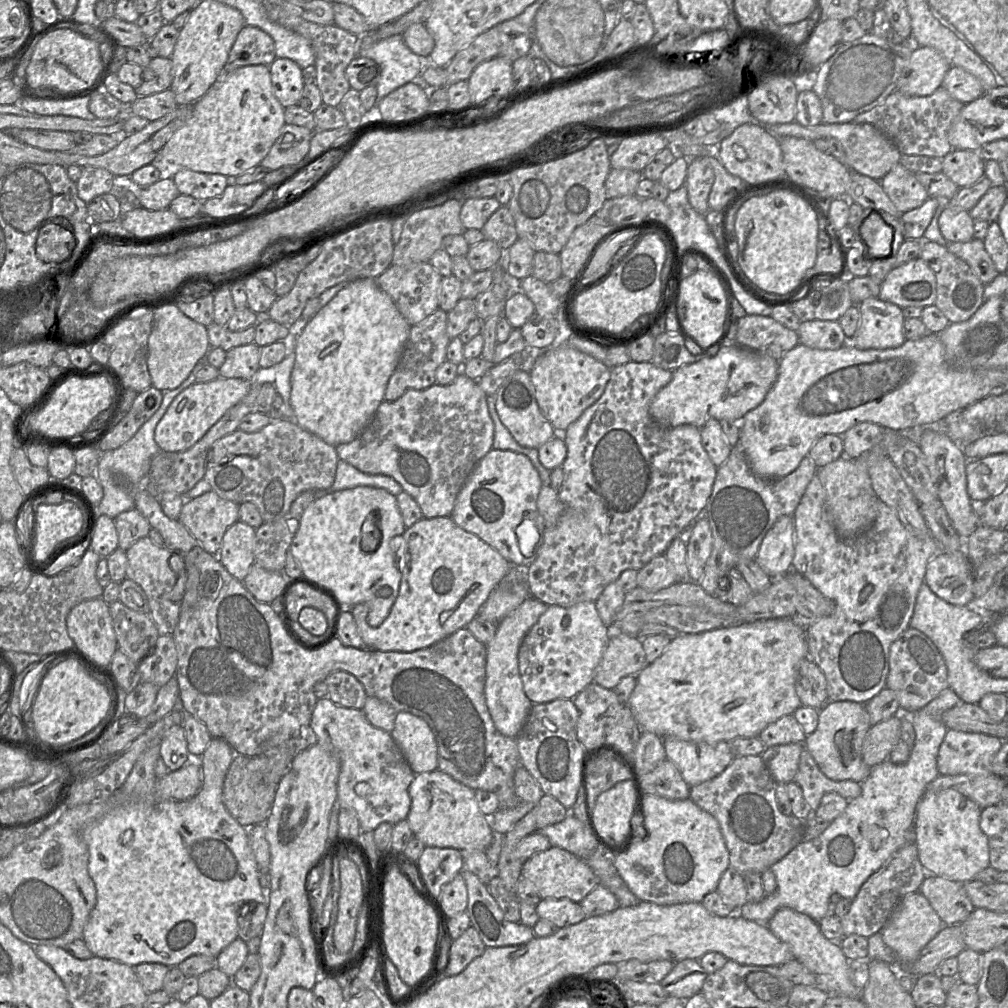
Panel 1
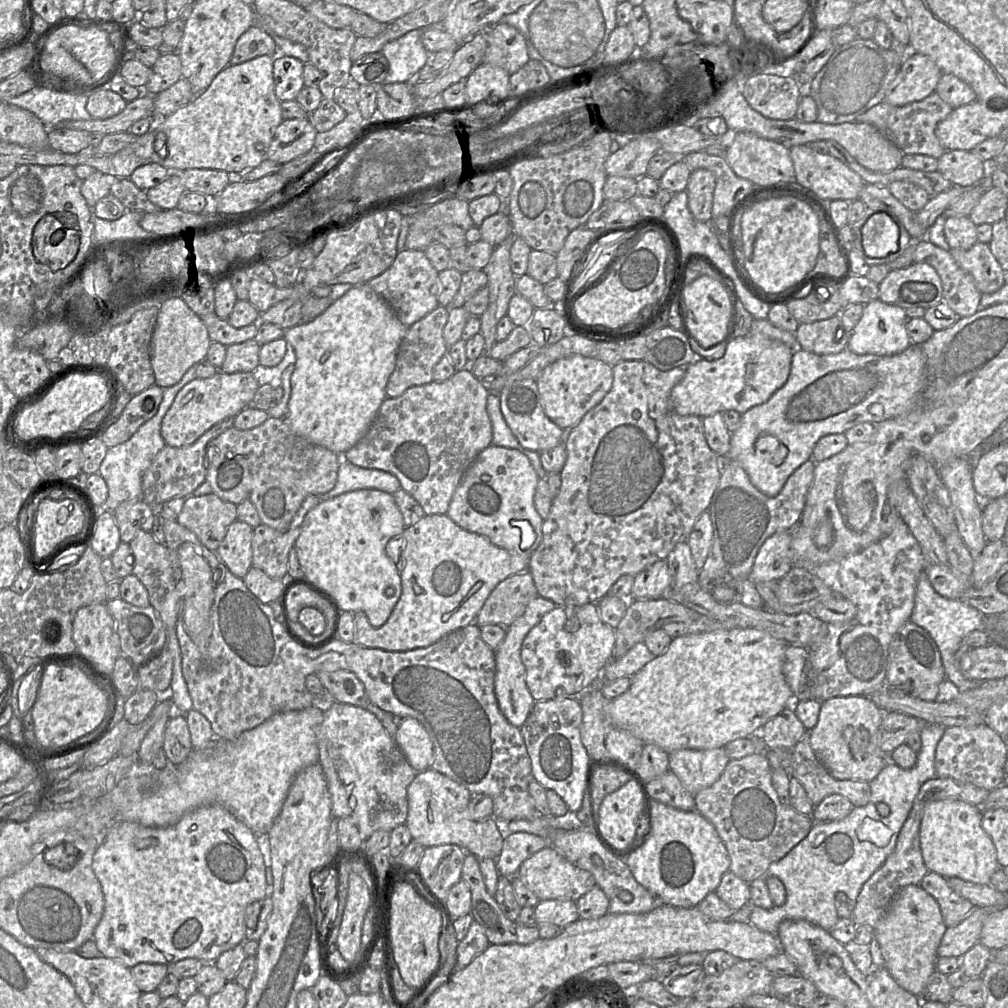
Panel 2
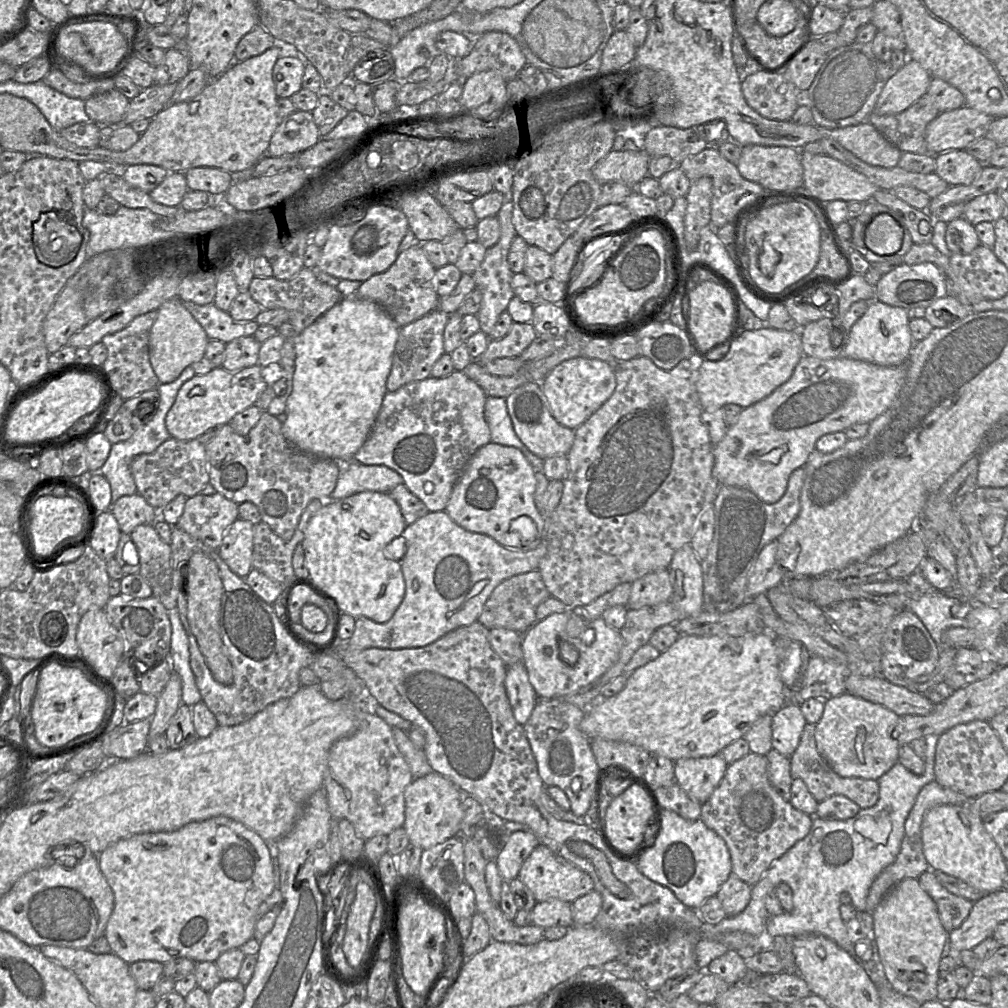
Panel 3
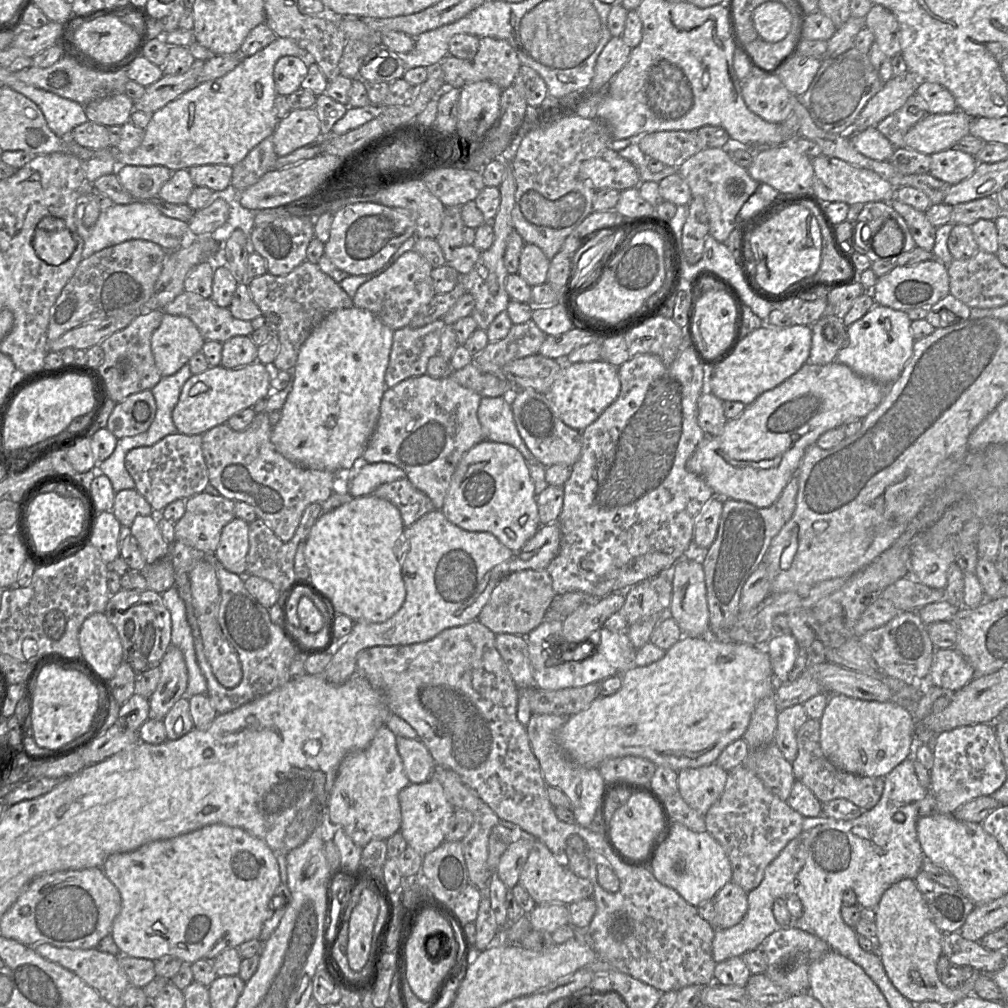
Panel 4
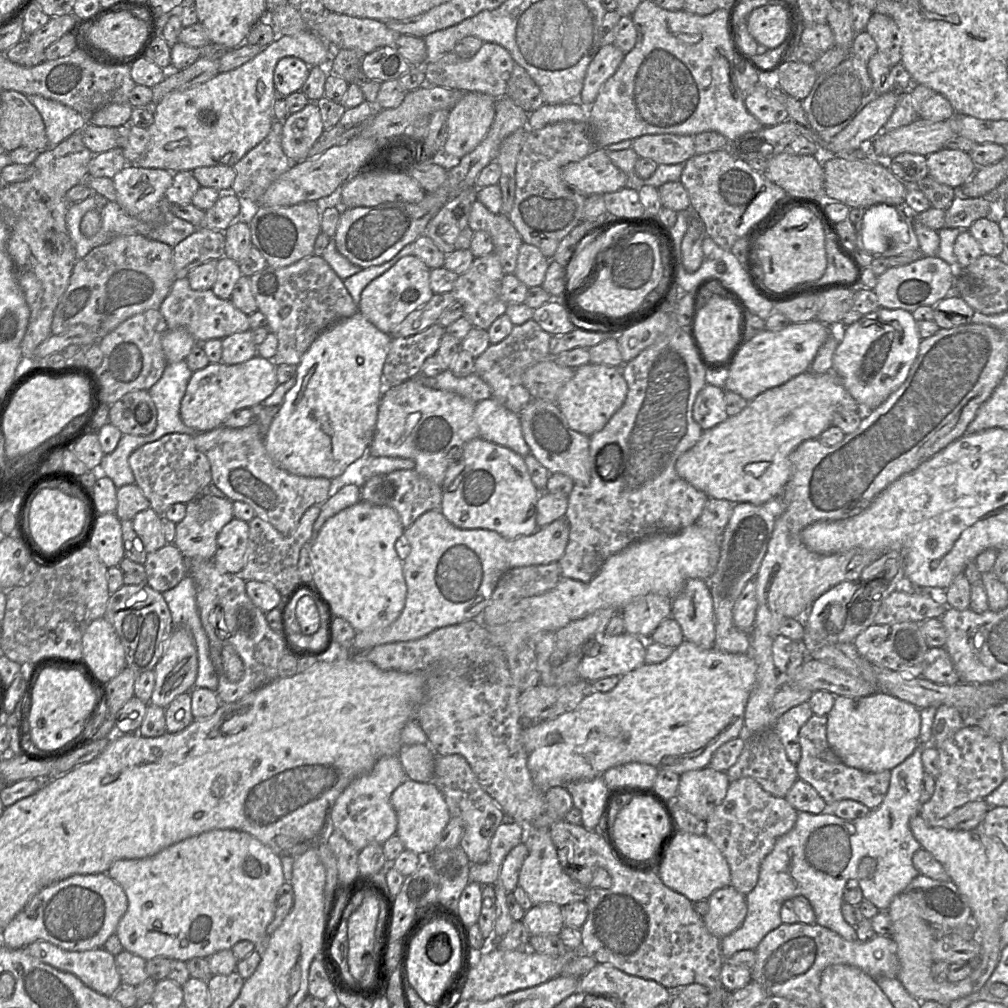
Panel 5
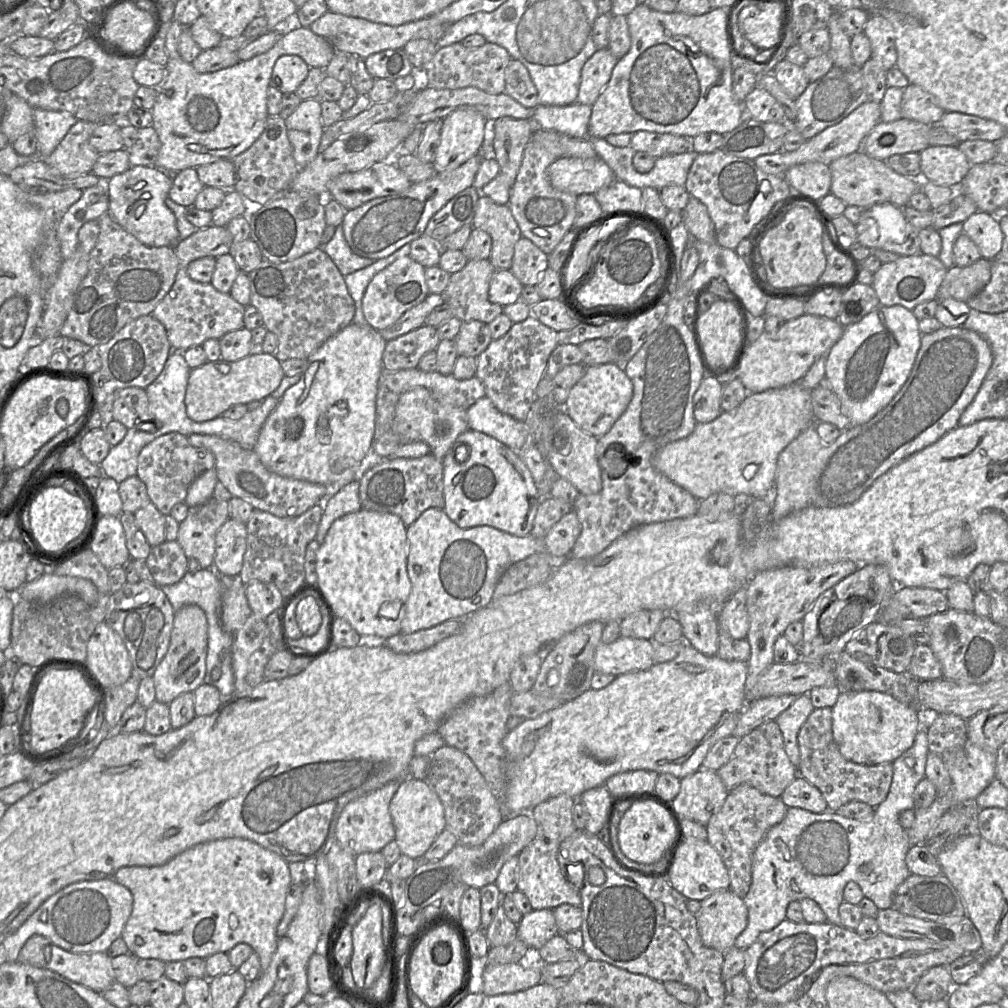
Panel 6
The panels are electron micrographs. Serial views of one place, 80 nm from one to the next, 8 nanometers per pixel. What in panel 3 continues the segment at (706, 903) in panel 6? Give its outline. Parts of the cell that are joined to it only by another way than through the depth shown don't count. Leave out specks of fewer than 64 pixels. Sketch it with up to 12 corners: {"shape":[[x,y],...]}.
{"shape":[[733,873],[716,893],[727,917],[746,908],[752,886]]}

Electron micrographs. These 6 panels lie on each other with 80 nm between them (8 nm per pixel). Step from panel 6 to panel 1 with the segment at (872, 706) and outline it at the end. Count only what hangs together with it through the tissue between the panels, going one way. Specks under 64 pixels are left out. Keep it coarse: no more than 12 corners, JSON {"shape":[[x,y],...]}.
{"shape":[[827,702],[804,747],[828,778],[871,771],[864,704]]}

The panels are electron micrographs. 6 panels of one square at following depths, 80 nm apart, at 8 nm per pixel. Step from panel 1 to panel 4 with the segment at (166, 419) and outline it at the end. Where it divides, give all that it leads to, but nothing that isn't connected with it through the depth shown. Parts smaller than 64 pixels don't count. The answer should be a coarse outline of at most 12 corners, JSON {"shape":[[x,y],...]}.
{"shape":[[258,361],[192,375],[172,411],[203,435],[270,393]]}

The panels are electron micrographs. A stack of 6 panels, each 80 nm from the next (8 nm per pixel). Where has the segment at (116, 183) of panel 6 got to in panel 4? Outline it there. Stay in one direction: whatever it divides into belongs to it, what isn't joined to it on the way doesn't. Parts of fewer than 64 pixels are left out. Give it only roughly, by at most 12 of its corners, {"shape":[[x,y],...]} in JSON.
{"shape":[[118,166],[123,188],[137,200],[158,195],[172,171]]}

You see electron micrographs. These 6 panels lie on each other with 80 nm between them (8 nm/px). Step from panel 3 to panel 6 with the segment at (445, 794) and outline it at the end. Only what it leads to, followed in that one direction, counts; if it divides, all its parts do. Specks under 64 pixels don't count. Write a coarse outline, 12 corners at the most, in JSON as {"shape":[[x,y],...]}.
{"shape":[[402,777],[390,802],[401,854],[422,861],[446,829],[427,780]]}

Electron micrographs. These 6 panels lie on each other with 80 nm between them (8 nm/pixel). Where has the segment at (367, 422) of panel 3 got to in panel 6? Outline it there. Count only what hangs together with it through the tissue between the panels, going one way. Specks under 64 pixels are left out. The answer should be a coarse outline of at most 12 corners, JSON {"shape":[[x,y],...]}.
{"shape":[[351,323],[309,356],[253,449],[340,489],[372,446],[387,341]]}

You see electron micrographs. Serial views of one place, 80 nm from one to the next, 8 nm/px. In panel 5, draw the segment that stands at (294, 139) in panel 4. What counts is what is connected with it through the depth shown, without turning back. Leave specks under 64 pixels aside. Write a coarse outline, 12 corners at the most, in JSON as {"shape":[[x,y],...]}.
{"shape":[[316,102],[283,120],[281,146],[292,163],[308,158],[323,133]]}

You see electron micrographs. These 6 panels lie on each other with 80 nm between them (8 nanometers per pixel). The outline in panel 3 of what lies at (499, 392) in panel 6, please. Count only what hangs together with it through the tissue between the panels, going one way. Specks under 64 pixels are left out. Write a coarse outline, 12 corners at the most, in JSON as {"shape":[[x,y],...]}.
{"shape":[[514,322],[490,339],[477,361],[519,357],[536,337],[531,322]]}

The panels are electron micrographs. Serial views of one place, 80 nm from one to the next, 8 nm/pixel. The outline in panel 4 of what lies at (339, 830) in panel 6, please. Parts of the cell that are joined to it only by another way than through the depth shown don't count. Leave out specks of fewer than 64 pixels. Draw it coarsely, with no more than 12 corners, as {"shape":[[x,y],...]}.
{"shape":[[381,726],[341,761],[327,817],[363,848],[400,831],[410,784]]}

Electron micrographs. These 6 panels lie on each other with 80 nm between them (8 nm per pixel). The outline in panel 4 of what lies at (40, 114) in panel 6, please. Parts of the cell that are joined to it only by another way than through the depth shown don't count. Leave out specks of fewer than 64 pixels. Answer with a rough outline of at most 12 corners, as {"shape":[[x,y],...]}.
{"shape":[[22,82],[9,88],[34,102],[48,127],[69,137],[88,121],[80,103]]}

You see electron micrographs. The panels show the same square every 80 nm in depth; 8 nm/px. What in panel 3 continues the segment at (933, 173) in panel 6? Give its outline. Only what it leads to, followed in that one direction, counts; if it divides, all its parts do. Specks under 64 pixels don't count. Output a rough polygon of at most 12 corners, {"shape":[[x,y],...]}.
{"shape":[[965,150],[935,156],[949,186],[969,185],[984,164]]}

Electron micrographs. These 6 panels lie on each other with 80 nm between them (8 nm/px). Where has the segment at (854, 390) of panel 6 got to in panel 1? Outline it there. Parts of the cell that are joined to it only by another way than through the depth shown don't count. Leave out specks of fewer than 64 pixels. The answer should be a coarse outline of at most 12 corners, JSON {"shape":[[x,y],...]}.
{"shape":[[877,297],[858,307],[849,340],[859,349],[897,348],[906,341],[899,306]]}

